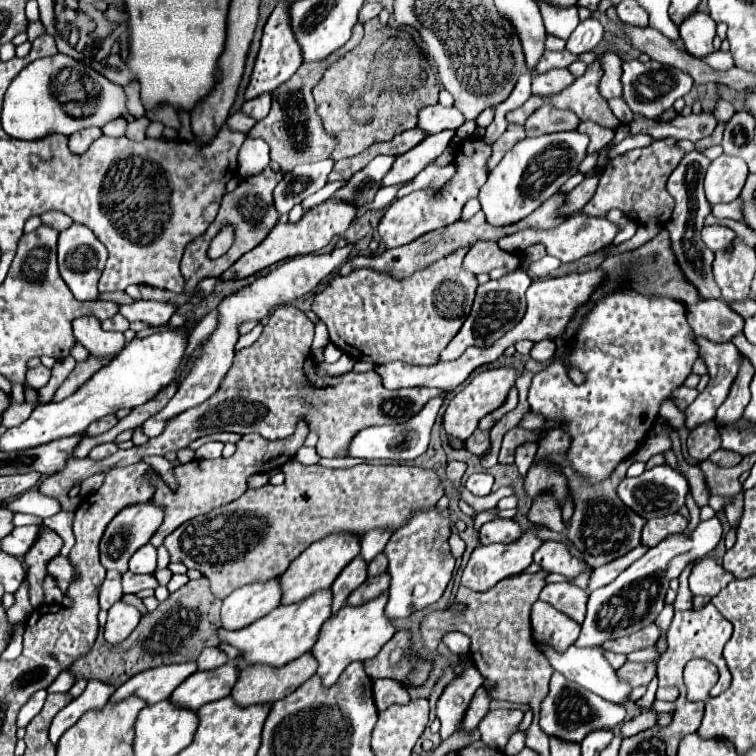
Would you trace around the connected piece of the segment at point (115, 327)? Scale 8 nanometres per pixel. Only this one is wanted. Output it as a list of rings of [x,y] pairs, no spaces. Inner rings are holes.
[[[119,313],[111,319],[111,323],[101,323],[103,325],[103,329],[105,331],[127,331],[129,329],[129,323],[127,323],[127,319],[125,317],[121,317]]]

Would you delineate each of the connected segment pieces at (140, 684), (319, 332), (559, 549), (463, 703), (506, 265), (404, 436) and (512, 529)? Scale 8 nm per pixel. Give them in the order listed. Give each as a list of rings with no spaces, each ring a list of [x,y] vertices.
[[[179,663],[179,665],[167,665],[167,667],[141,671],[139,675],[131,677],[127,683],[117,687],[109,703],[119,703],[127,697],[139,697],[147,705],[155,705],[167,699],[171,691],[195,671],[197,671],[195,663]]]
[[[317,319],[315,321],[315,339],[313,339],[313,345],[311,345],[311,351],[317,351],[321,347],[325,347],[329,343],[329,335],[327,335],[327,325]]]
[[[545,541],[535,551],[535,563],[547,573],[561,573],[569,581],[575,581],[581,573],[593,571],[585,561],[571,555],[569,547],[561,541]]]
[[[475,667],[463,669],[461,675],[445,687],[441,697],[437,699],[437,717],[441,719],[441,737],[449,737],[455,733],[463,713],[473,697],[473,693],[483,685],[483,677]]]
[[[481,241],[475,243],[465,259],[463,259],[463,269],[471,273],[489,273],[491,269],[507,269],[507,271],[517,271],[521,265],[521,255],[503,251],[497,241]]]
[[[443,393],[441,397],[435,397],[431,399],[415,417],[411,417],[409,421],[401,423],[401,425],[383,425],[383,427],[367,427],[365,431],[357,433],[355,439],[351,441],[351,447],[349,447],[349,455],[351,457],[363,457],[367,461],[371,459],[393,459],[393,461],[407,461],[407,459],[415,459],[419,457],[421,453],[425,453],[427,445],[429,445],[429,433],[431,433],[431,427],[435,423],[435,417],[437,417],[437,411],[443,403],[447,393]]]
[[[495,517],[493,521],[487,521],[479,531],[479,541],[483,545],[487,543],[511,543],[523,535],[523,529],[513,519]]]

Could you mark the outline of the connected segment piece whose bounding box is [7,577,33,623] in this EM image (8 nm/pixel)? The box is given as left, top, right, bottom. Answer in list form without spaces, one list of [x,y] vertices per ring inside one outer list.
[[[25,577],[19,591],[13,593],[15,603],[11,609],[7,609],[7,621],[9,623],[17,623],[17,621],[25,621],[29,617],[29,613],[33,611],[31,603],[29,603],[29,579]]]

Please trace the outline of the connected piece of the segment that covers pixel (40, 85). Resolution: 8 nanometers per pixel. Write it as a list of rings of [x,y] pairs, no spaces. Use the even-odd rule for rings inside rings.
[[[57,53],[29,63],[9,85],[3,101],[3,129],[15,139],[41,139],[51,133],[71,135],[85,127],[103,127],[115,117],[129,117],[125,109],[123,87],[111,83],[97,71],[87,67],[85,89],[85,65]]]

